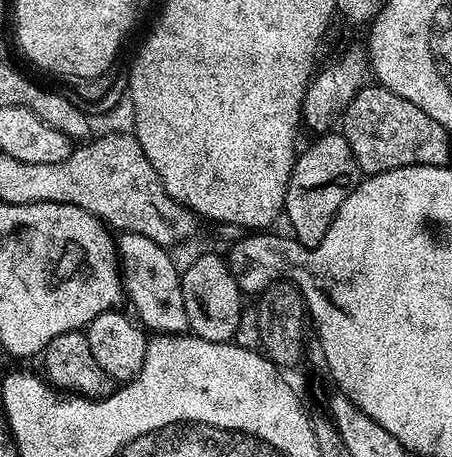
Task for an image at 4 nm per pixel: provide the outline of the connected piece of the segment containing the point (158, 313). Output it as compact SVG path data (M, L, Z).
M119 234L118 256L127 304L132 304L131 312L134 314L135 320L145 330L156 335L189 332L186 303L182 303L181 270L178 265L176 269L172 257L168 253L171 252L165 246L154 243L154 239L146 239L146 235Z

